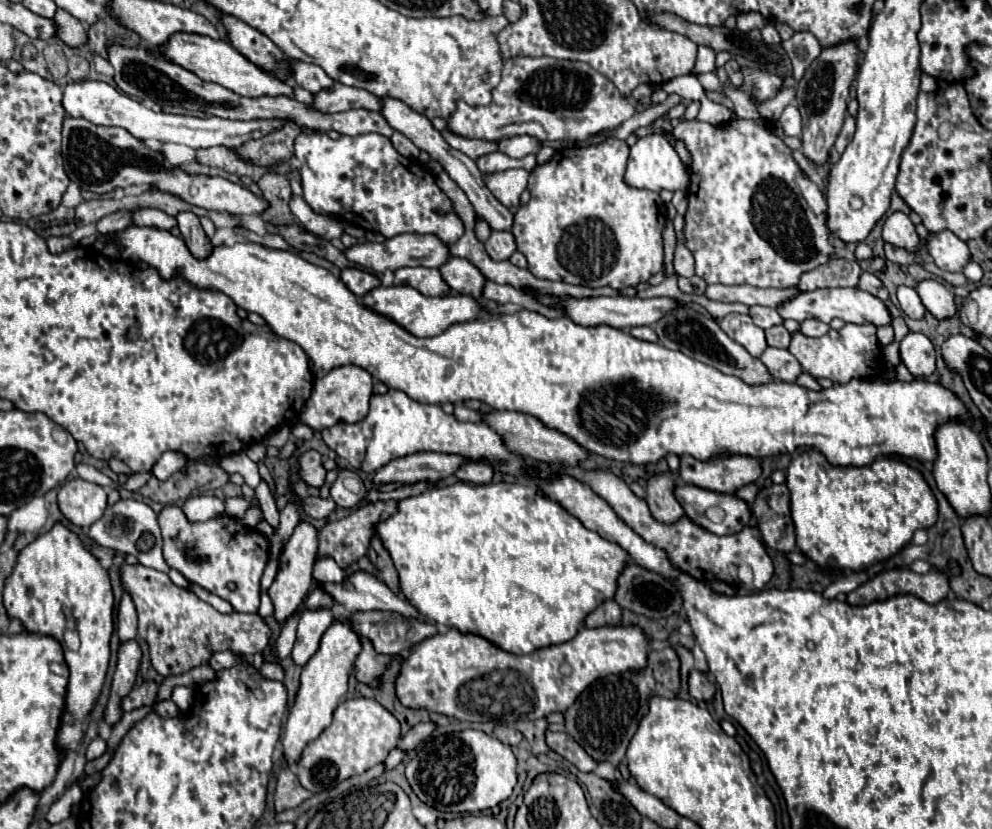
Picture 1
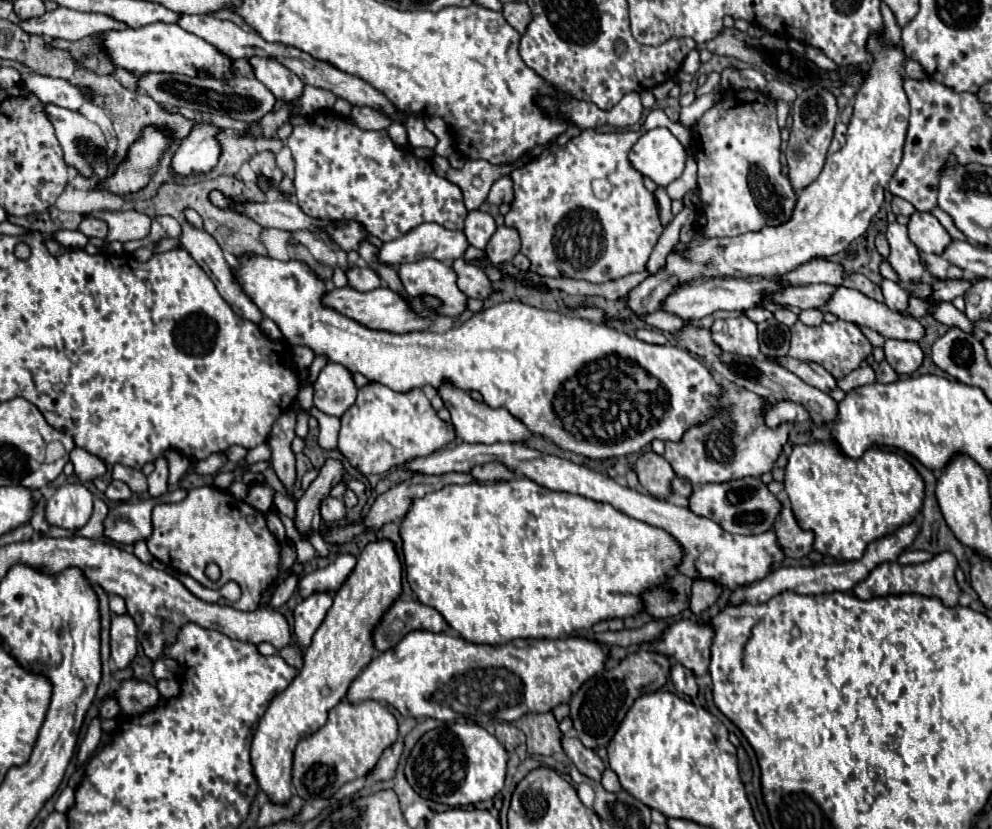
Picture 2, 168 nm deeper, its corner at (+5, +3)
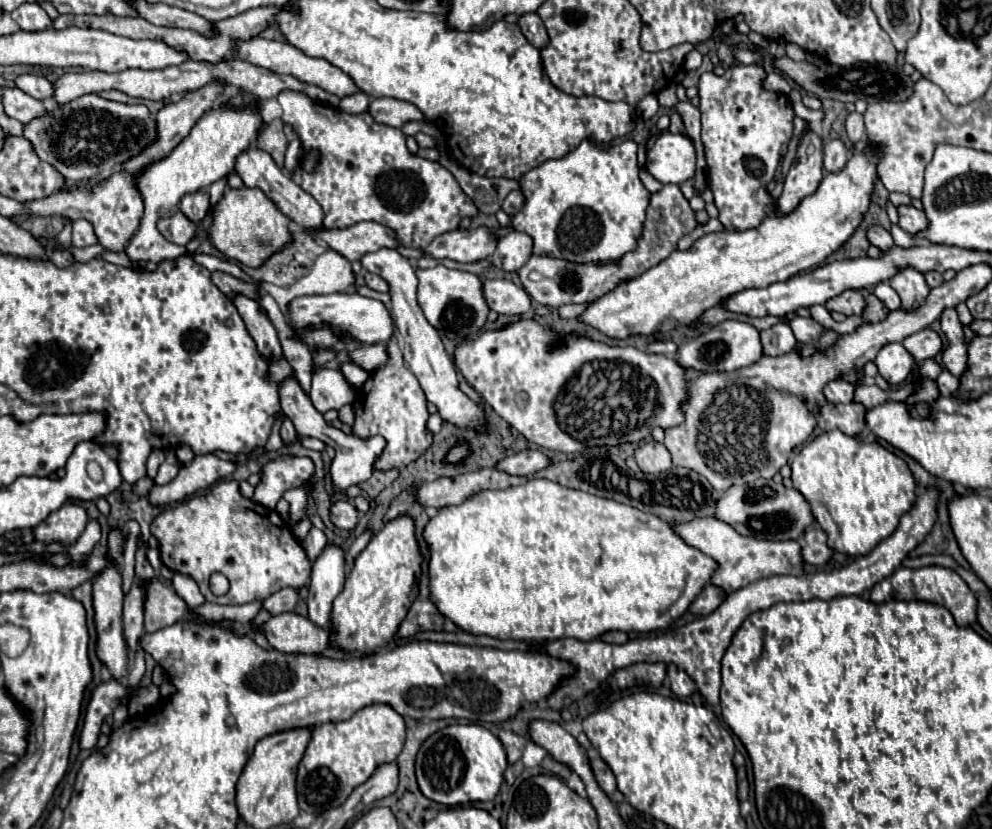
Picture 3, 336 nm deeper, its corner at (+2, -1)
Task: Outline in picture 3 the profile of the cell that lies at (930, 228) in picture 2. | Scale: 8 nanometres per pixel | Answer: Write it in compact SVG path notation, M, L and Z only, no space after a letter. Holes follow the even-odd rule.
M907 204L907 206L897 206L899 212L899 226L907 232L907 234L917 234L919 230L927 228L927 218L921 210L917 210L915 206Z

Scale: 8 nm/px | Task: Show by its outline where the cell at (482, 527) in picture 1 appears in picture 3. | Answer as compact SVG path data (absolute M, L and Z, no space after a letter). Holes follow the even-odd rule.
M529 480L523 486L509 486L507 490L483 490L473 498L465 500L459 506L441 508L437 516L429 520L425 526L425 540L431 546L429 560L429 580L431 580L431 596L439 608L439 612L451 618L461 630L469 634L485 634L499 640L525 640L525 642L541 642L541 640L557 640L557 638L577 638L577 640L593 640L605 632L621 630L621 632L653 632L663 630L673 624L679 616L687 612L687 606L695 600L695 594L709 584L711 576L719 568L713 558L689 546L679 534L675 534L675 526L655 514L647 514L635 510L633 506L619 504L609 498L599 498L581 490L573 490L567 486L559 486L551 480Z

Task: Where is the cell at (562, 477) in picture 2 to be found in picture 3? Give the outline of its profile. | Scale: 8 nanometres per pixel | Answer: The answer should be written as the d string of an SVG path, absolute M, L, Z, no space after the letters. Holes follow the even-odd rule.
M695 518L691 522L675 524L677 534L691 544L693 548L699 548L713 560L717 560L719 570L713 574L711 584L723 588L725 592L735 592L743 586L749 586L761 578L789 574L789 576L803 576L805 574L805 562L801 558L801 544L799 542L771 542L771 540L757 540L751 536L741 536L735 532L735 528L727 526L719 518Z

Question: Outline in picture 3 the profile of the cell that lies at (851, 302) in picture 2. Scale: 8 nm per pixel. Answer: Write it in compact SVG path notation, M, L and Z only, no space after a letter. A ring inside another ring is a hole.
M923 328L911 336L907 336L903 340L903 346L909 350L909 354L917 360L923 362L927 358L933 358L941 352L943 348L943 340L937 332L933 332L931 328Z

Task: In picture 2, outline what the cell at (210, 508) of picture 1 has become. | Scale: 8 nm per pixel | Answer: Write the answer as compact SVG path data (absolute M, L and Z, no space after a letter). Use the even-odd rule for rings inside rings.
M156 458L154 460L154 472L148 476L148 494L158 498L168 492L168 460Z

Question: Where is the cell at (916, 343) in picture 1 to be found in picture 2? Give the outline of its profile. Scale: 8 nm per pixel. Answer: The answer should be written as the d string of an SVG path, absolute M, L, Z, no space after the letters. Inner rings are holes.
M886 340L884 344L884 354L890 366L900 374L900 376L910 376L914 374L922 360L924 352L916 342L900 342L900 340Z

